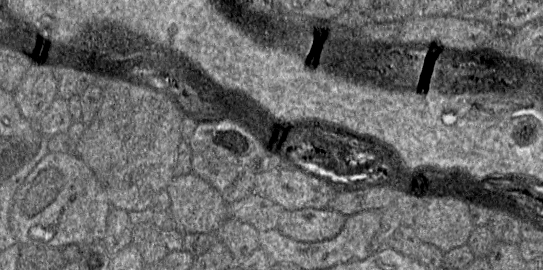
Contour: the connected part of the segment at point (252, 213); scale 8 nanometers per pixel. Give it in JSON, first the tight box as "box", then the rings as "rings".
{"box":[228,193,284,232],"rings":[[[252,193],[228,204],[228,217],[251,224],[259,232],[264,232],[277,228],[279,217],[284,210],[281,205],[258,193]]]}

